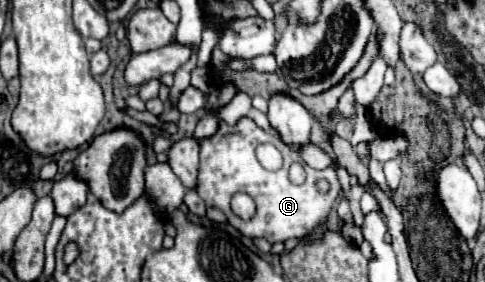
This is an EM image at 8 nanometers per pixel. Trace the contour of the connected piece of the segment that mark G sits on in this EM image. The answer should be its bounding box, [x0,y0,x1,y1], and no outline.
[196,118,340,244]

